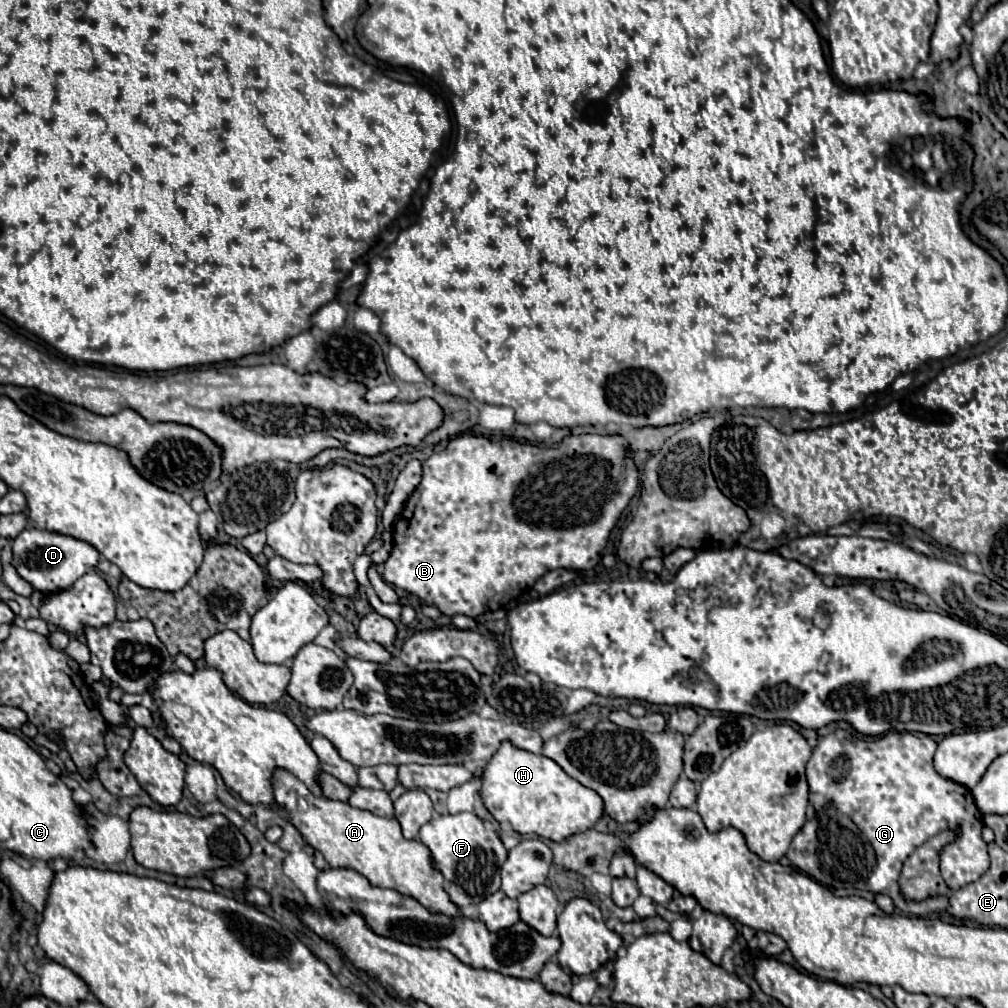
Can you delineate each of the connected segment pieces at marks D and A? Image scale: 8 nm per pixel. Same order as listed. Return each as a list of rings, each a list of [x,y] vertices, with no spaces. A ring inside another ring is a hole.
[[[34,527],[24,529],[12,543],[12,565],[16,567],[18,575],[26,579],[36,591],[54,593],[74,585],[74,581],[78,581],[82,575],[96,569],[98,559],[100,553],[92,545],[68,535],[50,533]]]
[[[274,769],[272,791],[278,809],[288,815],[290,823],[300,831],[306,843],[324,855],[330,867],[354,869],[372,885],[410,895],[430,911],[438,911],[448,917],[458,915],[458,907],[442,889],[442,875],[432,867],[428,847],[420,841],[406,841],[394,817],[378,817],[370,811],[354,809],[344,801],[334,801],[322,795],[318,797],[286,769]]]

